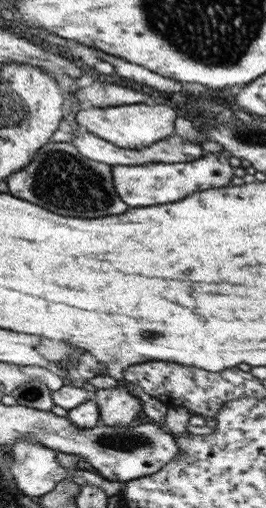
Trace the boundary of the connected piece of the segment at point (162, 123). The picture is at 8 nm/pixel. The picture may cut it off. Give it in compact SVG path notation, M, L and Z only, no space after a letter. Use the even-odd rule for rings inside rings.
M127 104L107 108L84 107L77 112L75 120L81 130L85 130L119 148L141 149L151 146L163 138L174 134L175 112L169 106L157 104Z

